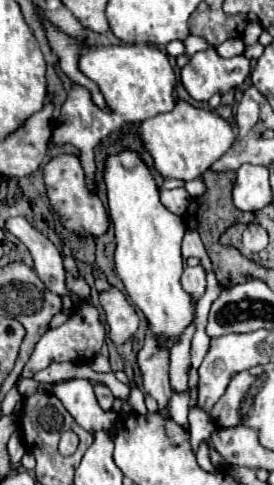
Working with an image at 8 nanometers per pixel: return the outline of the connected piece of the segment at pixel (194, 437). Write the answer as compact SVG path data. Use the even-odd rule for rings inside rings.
M193 387L189 395L191 395L189 397L189 423L191 423L189 435L191 435L193 453L197 453L197 447L201 445L201 441L207 441L215 431L215 423L209 419L205 411L201 411L201 407L197 407L197 387Z

